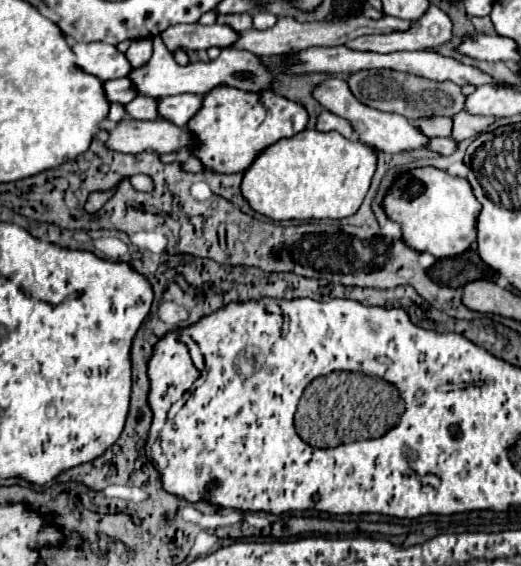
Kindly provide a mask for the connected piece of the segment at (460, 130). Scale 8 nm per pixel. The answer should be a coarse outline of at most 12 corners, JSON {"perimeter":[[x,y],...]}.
{"perimeter":[[468,111],[454,117],[452,137],[456,141],[476,139],[494,123]]}

